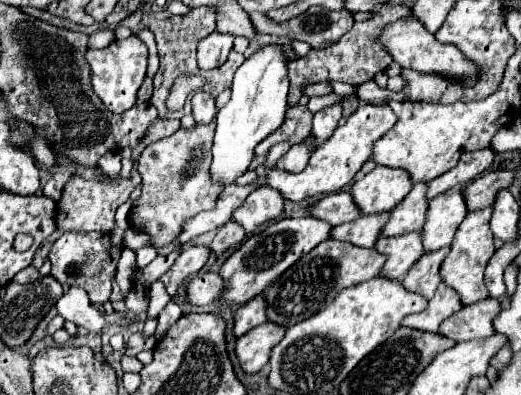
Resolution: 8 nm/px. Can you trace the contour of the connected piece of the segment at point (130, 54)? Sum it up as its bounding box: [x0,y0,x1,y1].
[85,35,147,113]

